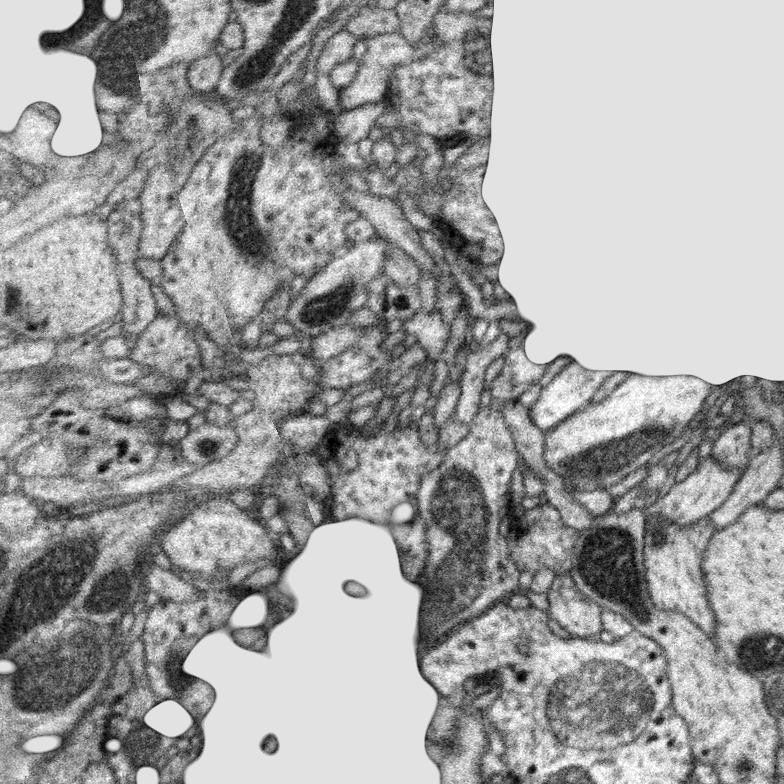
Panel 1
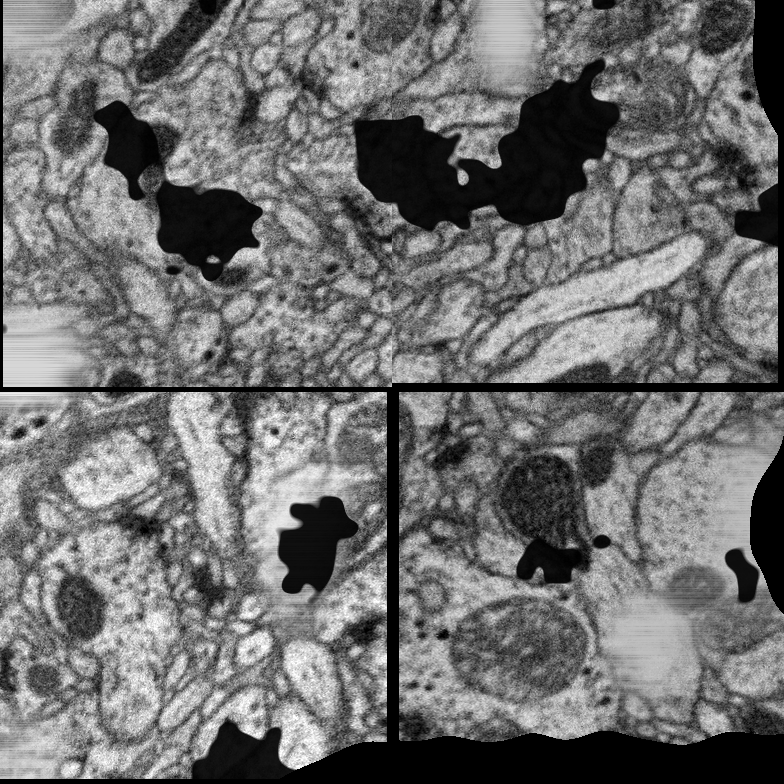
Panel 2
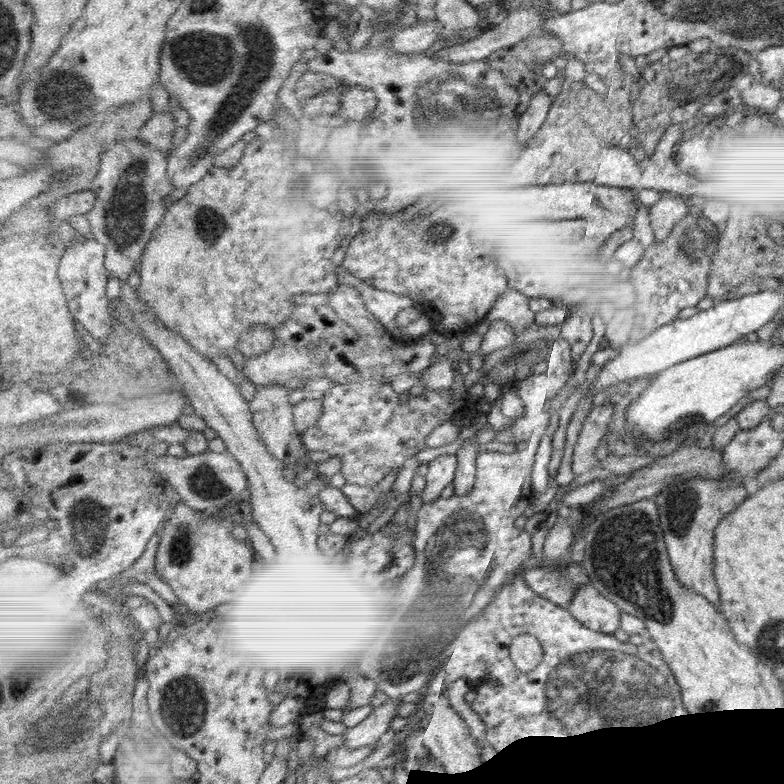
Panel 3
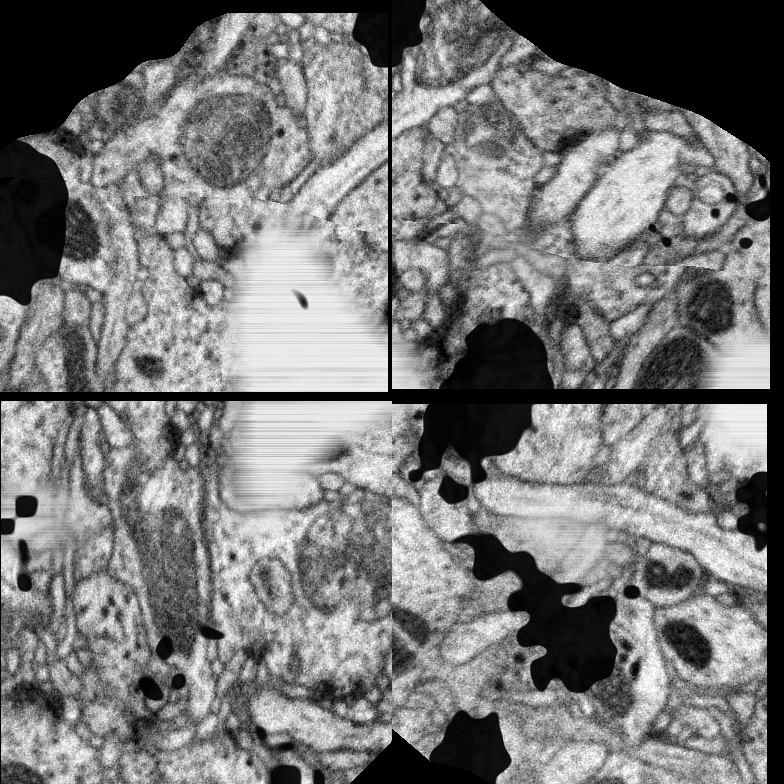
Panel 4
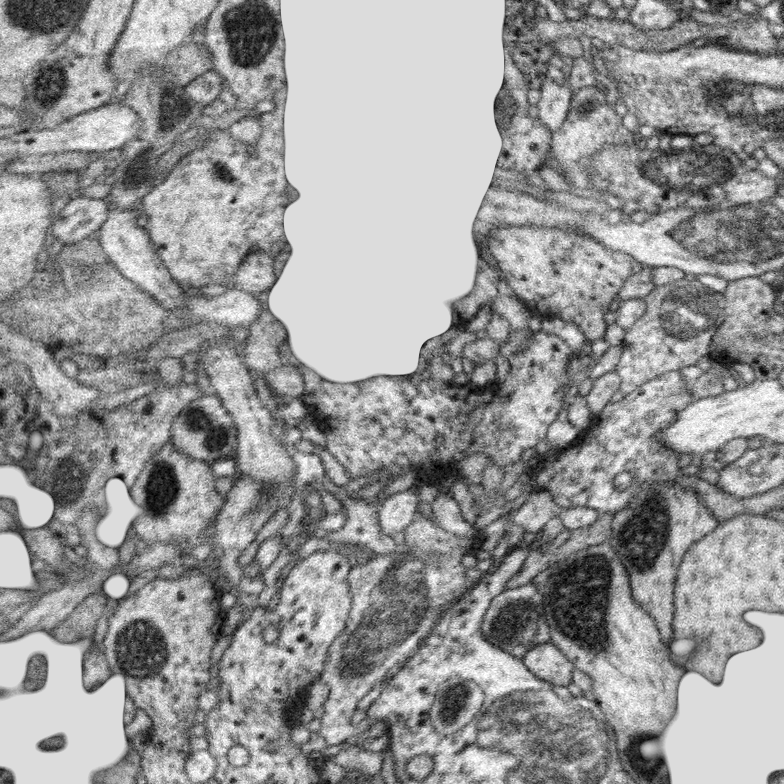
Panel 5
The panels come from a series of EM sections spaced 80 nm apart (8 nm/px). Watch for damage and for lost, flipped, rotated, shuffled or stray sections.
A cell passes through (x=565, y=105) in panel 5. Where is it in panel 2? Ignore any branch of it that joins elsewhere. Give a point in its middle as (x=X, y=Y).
(x=445, y=38)

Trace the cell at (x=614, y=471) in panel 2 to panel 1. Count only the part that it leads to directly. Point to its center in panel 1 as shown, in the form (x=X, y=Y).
(x=674, y=557)

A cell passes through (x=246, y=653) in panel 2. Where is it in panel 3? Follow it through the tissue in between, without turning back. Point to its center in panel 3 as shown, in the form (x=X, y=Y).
(x=462, y=583)

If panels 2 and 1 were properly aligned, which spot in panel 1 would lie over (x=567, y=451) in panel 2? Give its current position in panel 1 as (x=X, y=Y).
(x=626, y=517)

